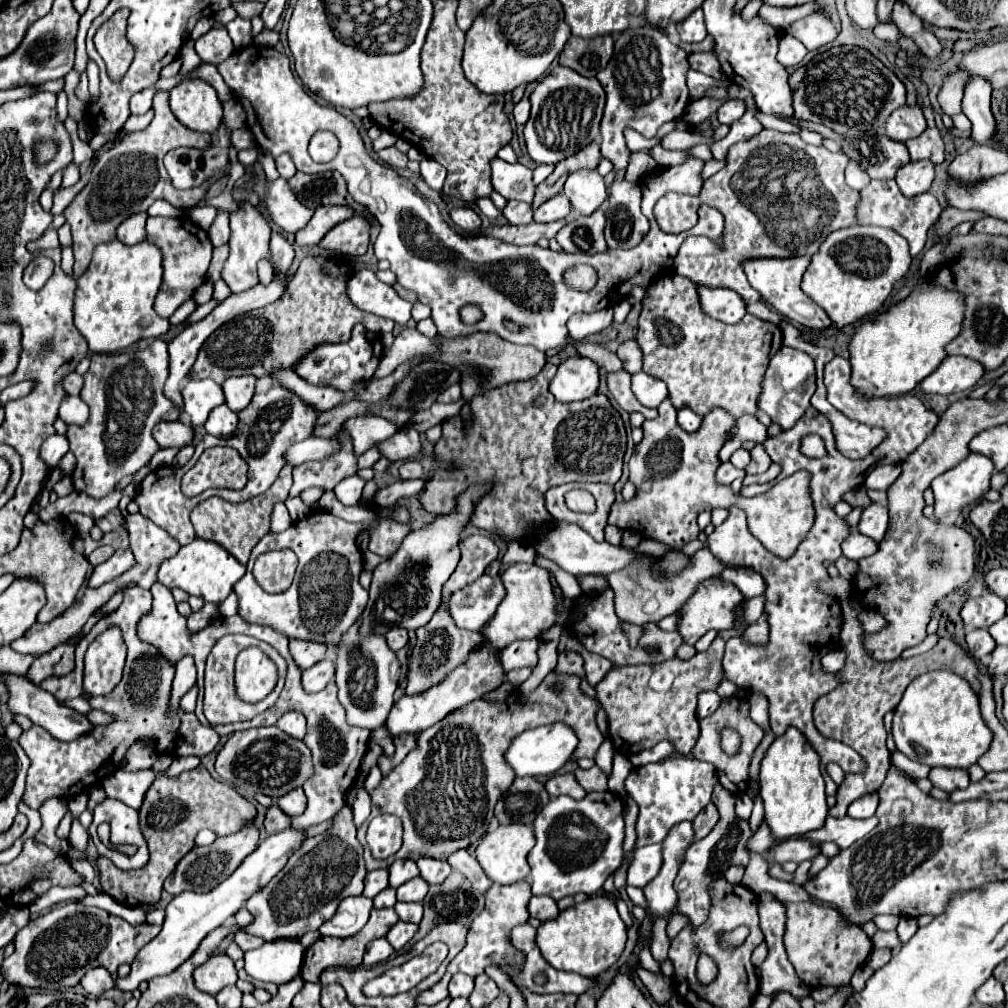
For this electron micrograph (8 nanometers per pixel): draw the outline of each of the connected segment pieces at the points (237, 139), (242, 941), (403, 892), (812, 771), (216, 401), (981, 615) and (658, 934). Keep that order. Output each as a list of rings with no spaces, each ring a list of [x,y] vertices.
[[[241,127],[241,129],[235,129],[231,131],[231,139],[233,139],[233,145],[235,149],[251,149],[255,147],[255,141],[253,141],[253,135],[249,133],[247,127]]]
[[[237,931],[237,933],[235,933],[235,937],[233,937],[233,941],[235,941],[243,951],[255,949],[255,947],[259,947],[259,945],[263,945],[263,943],[265,943],[265,941],[260,937],[249,935],[249,933],[245,933],[245,931]]]
[[[415,877],[397,889],[397,899],[399,901],[423,901],[427,895],[427,889],[429,885],[421,877]]]
[[[789,727],[783,737],[777,737],[769,747],[769,753],[761,761],[761,801],[765,807],[765,823],[771,829],[775,841],[787,841],[801,837],[825,825],[827,801],[825,781],[819,769],[819,755],[807,743],[803,733]]]
[[[203,379],[203,381],[189,381],[183,387],[183,401],[185,401],[185,413],[193,427],[205,425],[207,415],[217,405],[225,403],[225,397],[221,393],[221,387],[215,381]]]
[[[995,593],[967,599],[961,609],[961,617],[967,629],[987,629],[1005,617],[1005,601]]]
[[[656,917],[652,928],[652,941],[650,945],[651,953],[655,959],[667,959],[667,949],[669,949],[669,937],[666,933],[667,920]]]

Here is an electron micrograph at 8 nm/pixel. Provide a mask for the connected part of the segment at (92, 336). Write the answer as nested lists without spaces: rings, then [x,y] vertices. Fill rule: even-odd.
[[[119,239],[95,247],[89,269],[77,277],[73,297],[75,325],[93,353],[117,353],[141,339],[157,339],[171,327],[169,319],[153,311],[153,299],[163,277],[161,249],[147,239],[137,245],[123,245]]]

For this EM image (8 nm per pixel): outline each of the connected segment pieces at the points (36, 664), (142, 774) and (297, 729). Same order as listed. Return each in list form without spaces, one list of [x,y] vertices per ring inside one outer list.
[[[79,635],[75,639],[75,643],[59,645],[57,649],[53,649],[53,653],[47,653],[45,657],[35,659],[29,673],[27,673],[27,677],[33,683],[41,683],[49,675],[67,675],[67,673],[71,673],[73,667],[75,667],[75,645],[81,639],[83,639],[83,635]]]
[[[117,769],[115,773],[103,779],[103,789],[107,797],[119,799],[129,807],[139,809],[153,779],[155,779],[155,773],[151,769],[139,769],[139,771]]]
[[[295,711],[285,713],[283,717],[279,717],[275,725],[293,739],[303,739],[305,735],[305,717],[301,713],[295,713]]]

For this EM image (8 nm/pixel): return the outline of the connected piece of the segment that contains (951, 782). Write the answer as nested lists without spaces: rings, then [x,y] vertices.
[[[941,767],[931,769],[929,781],[933,783],[933,787],[943,789],[947,793],[953,793],[957,789],[965,789],[971,783],[967,769],[941,769]]]

